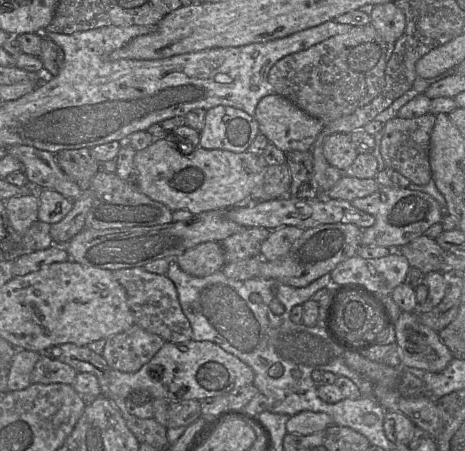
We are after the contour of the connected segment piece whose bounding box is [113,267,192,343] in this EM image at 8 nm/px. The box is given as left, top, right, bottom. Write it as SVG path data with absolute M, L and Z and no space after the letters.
M143 267L118 269L113 274L126 291L127 304L135 324L166 342L192 340L191 324L181 308L176 286L167 275L151 273Z

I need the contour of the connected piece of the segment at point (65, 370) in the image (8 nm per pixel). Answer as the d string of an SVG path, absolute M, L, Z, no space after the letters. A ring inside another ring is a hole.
M41 354L30 376L32 384L62 383L72 385L77 371L68 364Z

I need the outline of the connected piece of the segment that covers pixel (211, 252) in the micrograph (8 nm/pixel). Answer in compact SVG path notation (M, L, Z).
M204 242L185 251L175 261L187 274L205 277L222 271L225 265L224 250L219 242Z

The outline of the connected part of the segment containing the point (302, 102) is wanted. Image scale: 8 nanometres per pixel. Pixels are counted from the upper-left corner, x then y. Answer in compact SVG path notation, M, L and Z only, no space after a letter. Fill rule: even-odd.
M372 25L353 26L347 33L281 58L269 70L268 81L277 95L326 125L352 114L381 93L387 49L388 43Z

